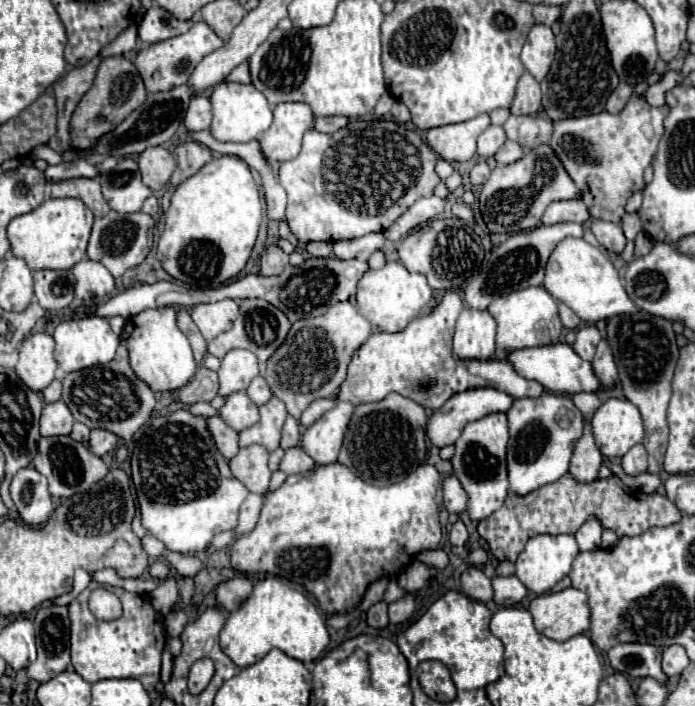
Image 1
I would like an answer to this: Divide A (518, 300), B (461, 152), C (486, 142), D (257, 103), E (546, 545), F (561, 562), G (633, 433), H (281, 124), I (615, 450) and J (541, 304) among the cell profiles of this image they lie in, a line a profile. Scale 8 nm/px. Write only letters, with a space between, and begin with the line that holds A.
A J
B
C
D
E F
G I
H

